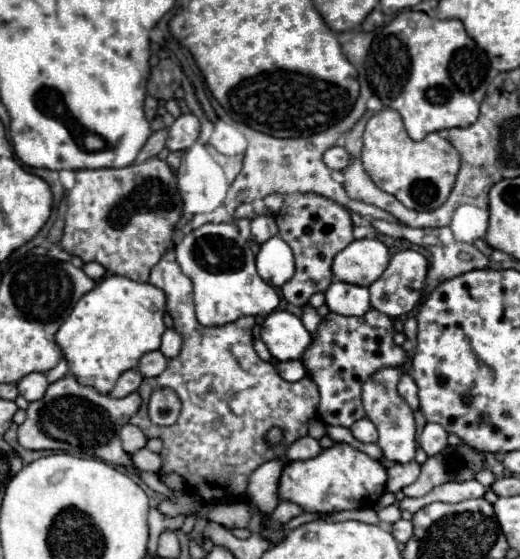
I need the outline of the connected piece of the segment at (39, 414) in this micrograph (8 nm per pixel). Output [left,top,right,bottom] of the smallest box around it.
[18,376,142,470]

